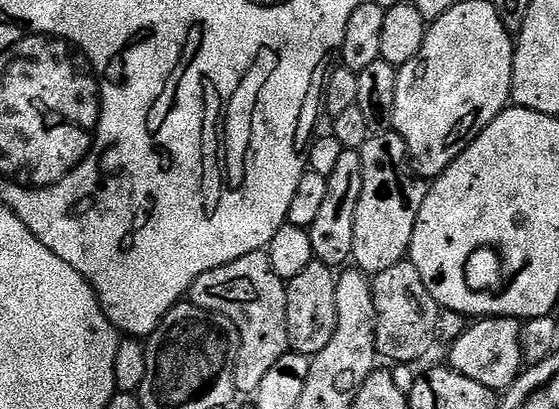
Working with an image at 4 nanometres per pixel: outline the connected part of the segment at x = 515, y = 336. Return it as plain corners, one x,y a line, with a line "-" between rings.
493,316
469,323
459,336
451,341
447,363
452,371
486,386
491,392
503,393
511,388
525,367
520,330
522,324
515,316

